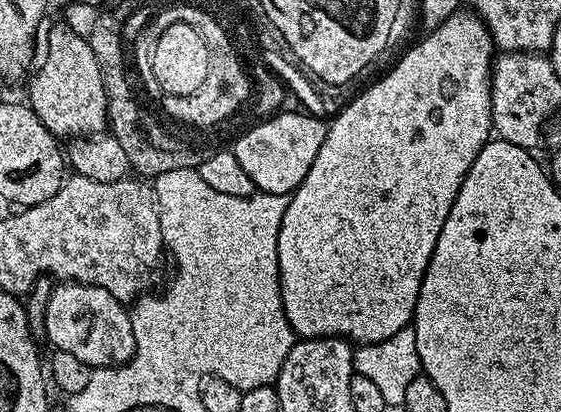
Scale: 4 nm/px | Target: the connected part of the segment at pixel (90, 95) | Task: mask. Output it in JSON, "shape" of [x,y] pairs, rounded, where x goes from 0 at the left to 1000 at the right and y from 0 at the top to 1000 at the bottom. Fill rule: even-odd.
{"shape":[[[116,61],[98,63],[87,80],[80,141],[70,158],[71,148],[66,180],[62,167],[50,189],[48,252],[70,279],[77,308],[103,337],[164,337],[185,325],[194,299],[193,226],[178,150],[157,97]]]}

